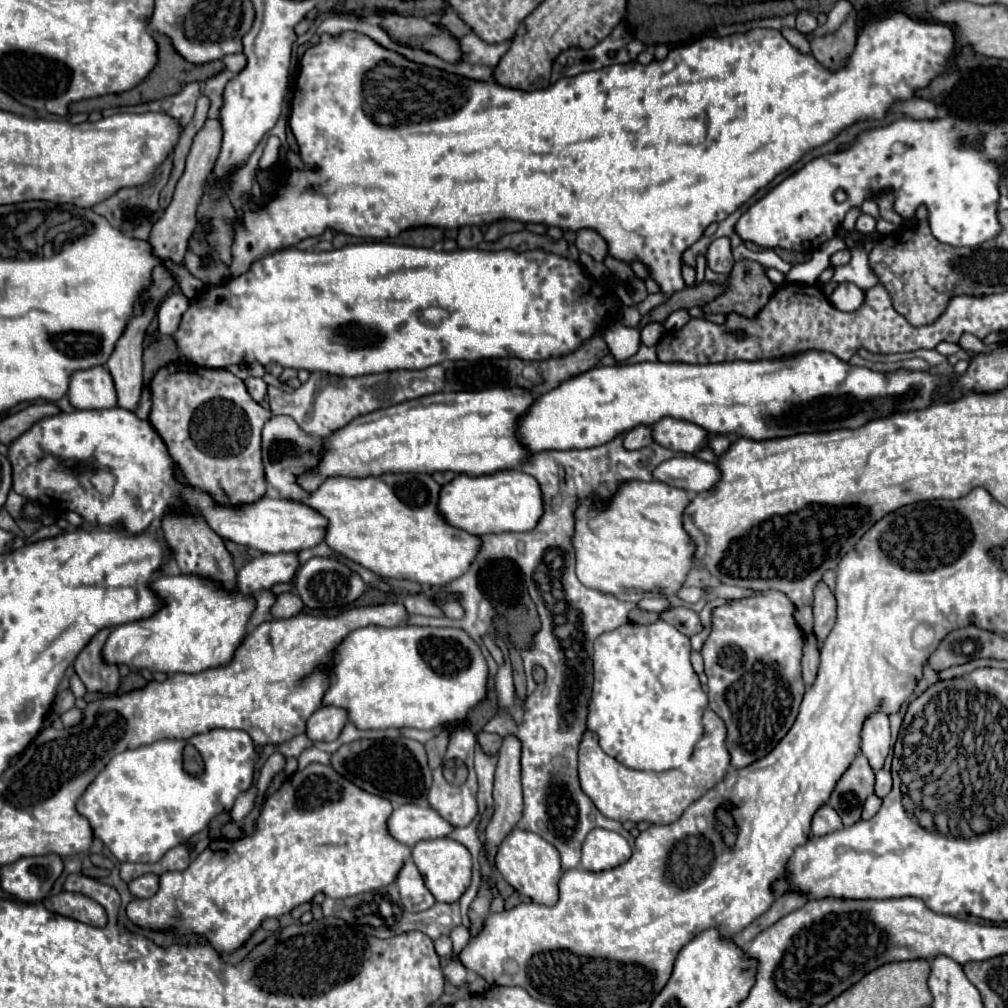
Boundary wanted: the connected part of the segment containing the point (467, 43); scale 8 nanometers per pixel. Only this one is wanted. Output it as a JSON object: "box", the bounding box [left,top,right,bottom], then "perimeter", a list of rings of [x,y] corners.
{"box":[460,35,510,67],"perimeter":[[[466,35],[460,39],[462,51],[464,51],[464,61],[488,65],[488,67],[494,67],[500,61],[500,57],[508,49],[508,43],[510,43],[510,39],[502,41],[502,43],[486,43],[478,35]]]}

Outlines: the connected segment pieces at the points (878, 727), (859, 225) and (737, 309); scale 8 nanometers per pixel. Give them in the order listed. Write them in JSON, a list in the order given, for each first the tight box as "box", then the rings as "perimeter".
[{"box":[862,713,890,771],"perimeter":[[[874,713],[866,719],[862,729],[862,753],[874,771],[884,767],[890,753],[890,725],[884,713]]]},{"box":[856,213,876,235],"perimeter":[[[862,213],[862,215],[858,217],[858,221],[856,221],[856,231],[868,235],[868,233],[872,233],[874,229],[876,229],[876,219],[874,219],[872,215]]]},{"box":[704,261,774,319],"perimeter":[[[738,261],[728,277],[724,295],[704,305],[706,313],[738,313],[752,319],[772,297],[774,283],[756,261]]]}]

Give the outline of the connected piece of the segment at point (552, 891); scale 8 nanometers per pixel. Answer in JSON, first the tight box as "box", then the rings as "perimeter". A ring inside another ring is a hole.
{"box":[496,829,562,905],"perimeter":[[[514,829],[500,845],[496,853],[496,869],[498,873],[520,893],[530,897],[534,903],[554,905],[558,901],[558,881],[562,875],[560,853],[546,839],[536,833]]]}

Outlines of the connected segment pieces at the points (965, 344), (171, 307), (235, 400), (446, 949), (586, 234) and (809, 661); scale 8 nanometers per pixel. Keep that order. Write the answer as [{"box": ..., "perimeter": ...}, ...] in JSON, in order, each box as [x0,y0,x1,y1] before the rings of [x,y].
[{"box":[958,333,988,353],"perimeter":[[[964,333],[964,335],[960,337],[958,345],[960,345],[964,351],[970,351],[970,353],[984,353],[984,351],[988,351],[988,347],[986,347],[978,337],[974,337],[974,335],[970,335],[970,333]]]},{"box":[158,293,188,335],"perimeter":[[[172,293],[168,295],[160,309],[158,309],[158,323],[160,323],[160,333],[162,335],[174,335],[178,331],[180,319],[184,315],[184,311],[188,309],[188,299],[182,297],[182,293]]]},{"box":[150,363,272,505],"perimeter":[[[170,363],[162,367],[152,383],[152,411],[150,423],[162,437],[172,459],[182,465],[186,479],[194,489],[208,493],[216,505],[250,505],[266,495],[264,463],[262,463],[262,427],[272,417],[272,413],[260,407],[246,391],[246,385],[236,375],[224,369],[206,369],[190,363]]]},{"box":[434,937,452,957],"perimeter":[[[438,937],[438,939],[434,941],[434,947],[436,947],[436,953],[438,953],[440,957],[452,955],[452,941],[450,941],[450,937]]]},{"box":[576,229,608,261],"perimeter":[[[580,229],[576,233],[576,247],[592,255],[596,261],[604,261],[608,255],[608,243],[594,229]]]},{"box":[802,635,820,685],"perimeter":[[[812,635],[804,637],[804,657],[802,657],[802,677],[806,685],[812,685],[820,663],[820,651],[816,647],[816,641]]]}]

